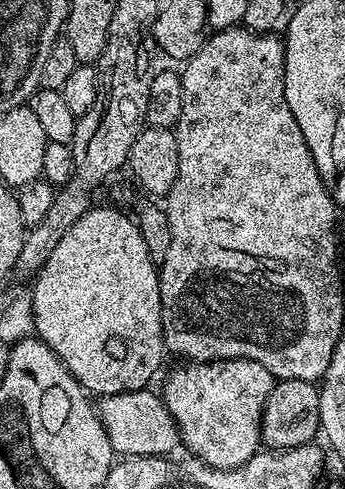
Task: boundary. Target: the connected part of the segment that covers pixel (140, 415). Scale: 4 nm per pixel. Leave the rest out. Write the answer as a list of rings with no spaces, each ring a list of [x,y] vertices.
[[[142,388],[136,392],[122,392],[100,396],[97,411],[105,434],[111,443],[112,453],[124,456],[166,456],[172,455],[175,447],[180,447],[179,428],[175,425],[173,414],[165,406],[158,391]]]

